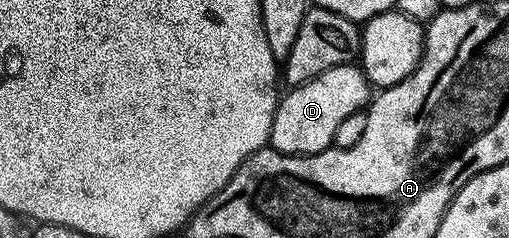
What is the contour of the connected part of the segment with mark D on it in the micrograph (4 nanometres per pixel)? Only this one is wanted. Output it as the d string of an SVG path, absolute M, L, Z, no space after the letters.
M355 63L334 66L321 76L305 80L295 85L288 97L281 99L272 119L272 129L268 144L275 152L287 156L309 156L315 152L325 152L333 147L336 131L347 116L363 109L369 103L370 85L364 77L363 67Z

